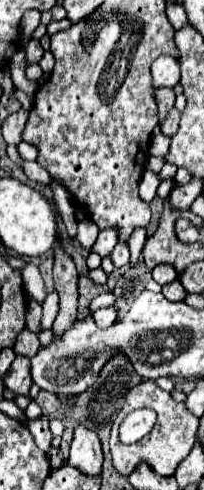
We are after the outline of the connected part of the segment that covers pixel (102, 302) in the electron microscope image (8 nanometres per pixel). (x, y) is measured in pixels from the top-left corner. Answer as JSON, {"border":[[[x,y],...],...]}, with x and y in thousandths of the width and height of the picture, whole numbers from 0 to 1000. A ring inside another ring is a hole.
{"border":[[[505,596],[505,600],[475,600],[456,612],[446,612],[446,620],[436,620],[436,637],[456,641],[466,633],[485,633],[485,629],[525,629],[525,624],[554,624],[554,600],[544,596]]]}

